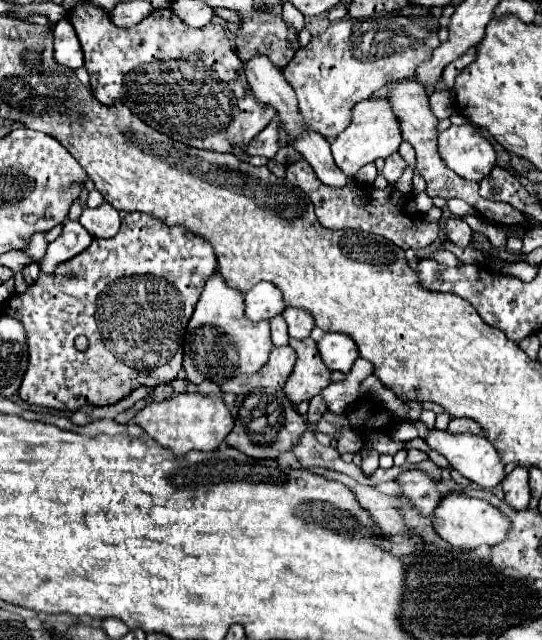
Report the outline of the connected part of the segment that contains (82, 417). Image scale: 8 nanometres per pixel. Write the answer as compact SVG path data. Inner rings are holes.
M134 390L128 398L120 400L118 404L112 404L112 406L82 406L80 410L72 412L70 422L72 422L72 424L78 424L78 426L84 426L84 424L90 424L90 422L94 422L94 420L102 420L102 418L110 418L110 420L114 420L120 412L132 408L134 402L138 402L136 390Z

